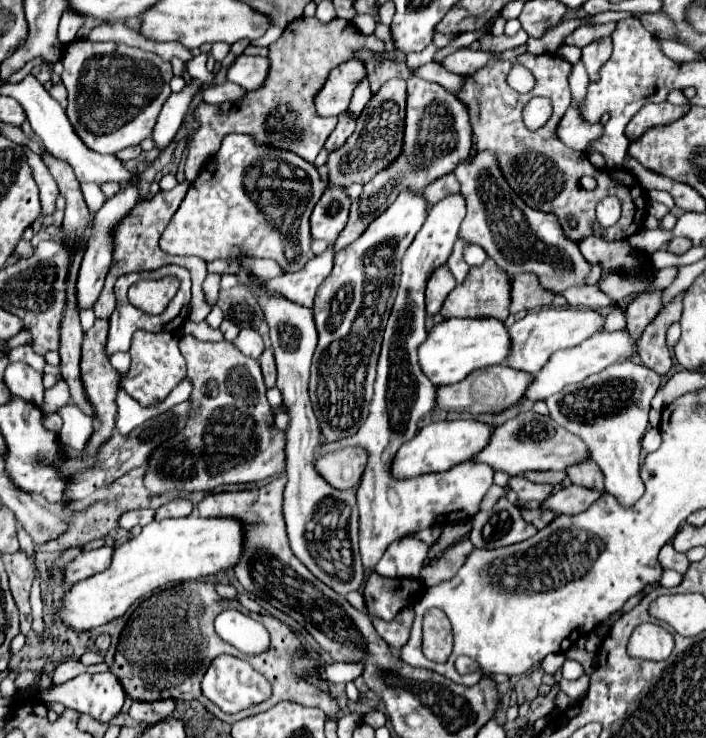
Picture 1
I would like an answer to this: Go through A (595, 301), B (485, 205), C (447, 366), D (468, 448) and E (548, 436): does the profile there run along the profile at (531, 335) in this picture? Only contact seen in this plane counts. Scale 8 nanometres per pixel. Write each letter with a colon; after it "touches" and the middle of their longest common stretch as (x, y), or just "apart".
A: touches (585, 307)
B: apart
C: touches (510, 345)
D: apart
E: apart

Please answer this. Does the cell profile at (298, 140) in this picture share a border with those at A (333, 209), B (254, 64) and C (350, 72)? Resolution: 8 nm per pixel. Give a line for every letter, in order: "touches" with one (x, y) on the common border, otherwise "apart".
A: apart
B: touches (265, 78)
C: touches (322, 88)

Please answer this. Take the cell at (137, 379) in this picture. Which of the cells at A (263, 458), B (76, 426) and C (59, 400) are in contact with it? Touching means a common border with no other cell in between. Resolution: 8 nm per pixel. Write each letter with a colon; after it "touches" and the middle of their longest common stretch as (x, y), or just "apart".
A: touches (182, 356)
B: apart
C: apart

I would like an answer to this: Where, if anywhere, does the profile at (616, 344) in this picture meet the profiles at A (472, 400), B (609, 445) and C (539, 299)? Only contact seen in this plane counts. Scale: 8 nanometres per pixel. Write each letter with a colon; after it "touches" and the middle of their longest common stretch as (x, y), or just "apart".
A: touches (526, 387)
B: touches (587, 378)
C: apart

